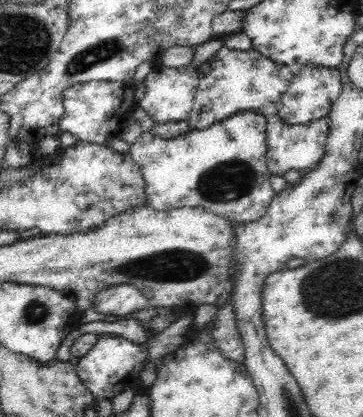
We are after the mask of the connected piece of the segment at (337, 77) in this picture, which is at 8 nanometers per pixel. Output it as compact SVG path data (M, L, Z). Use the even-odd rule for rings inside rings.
M312 63L297 66L286 93L279 101L278 115L290 125L304 125L309 121L319 122L326 117L332 104L338 99L343 87L339 68L316 66Z

